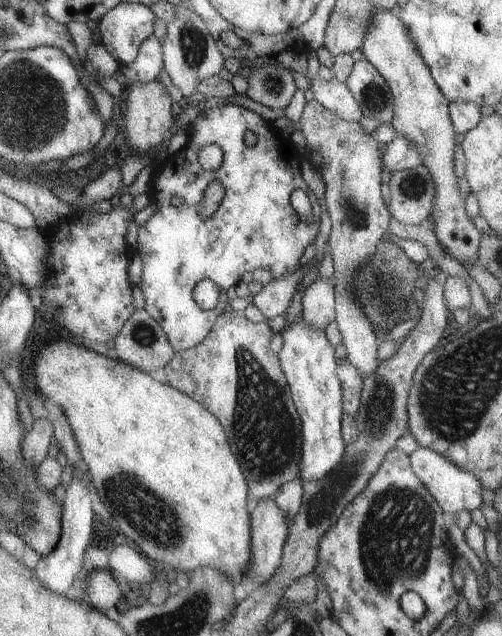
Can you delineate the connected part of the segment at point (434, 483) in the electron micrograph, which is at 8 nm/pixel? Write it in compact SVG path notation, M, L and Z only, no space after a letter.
M420 445L409 455L409 458L414 474L427 486L432 496L443 506L446 513L453 516L462 509L470 511L478 509L484 504L482 498L483 486L480 485L478 478L473 473L460 469L455 463L448 461L439 453Z

